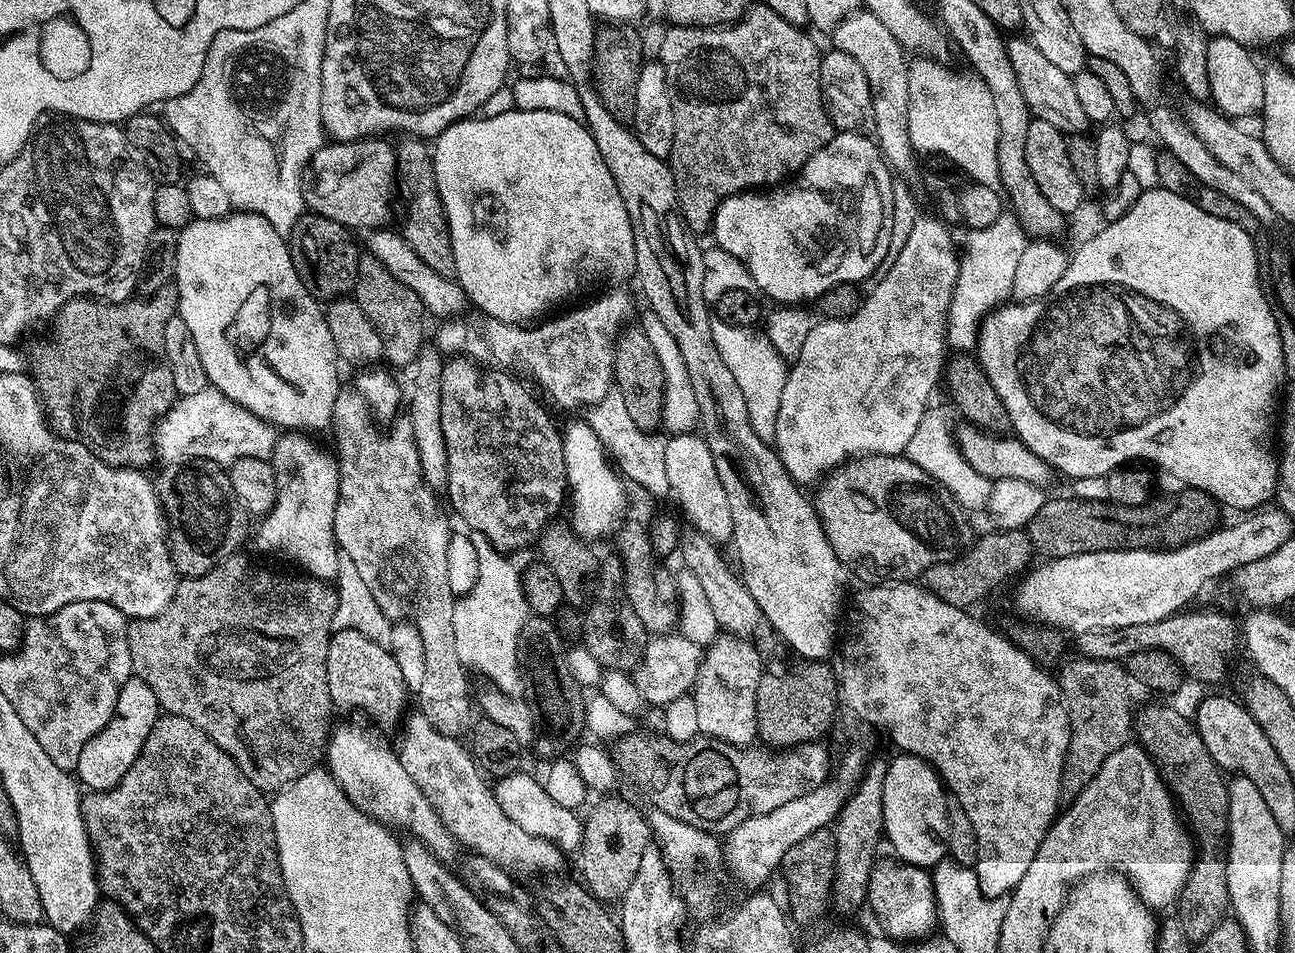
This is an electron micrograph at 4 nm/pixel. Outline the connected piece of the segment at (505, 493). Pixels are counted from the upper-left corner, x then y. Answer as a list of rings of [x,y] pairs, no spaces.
[[[448,358],[444,360],[442,370],[442,438],[446,438],[446,470],[448,471],[448,482],[446,493],[448,492],[447,503],[452,503],[451,511],[461,516],[472,532],[480,532],[487,536],[501,552],[505,554],[516,554],[519,548],[524,548],[527,544],[535,545],[539,541],[541,532],[557,519],[560,507],[565,507],[566,493],[568,492],[568,475],[566,474],[566,462],[564,461],[564,437],[561,429],[556,428],[552,421],[552,416],[519,384],[516,380],[511,380],[509,373],[504,370],[489,370],[468,358]]]

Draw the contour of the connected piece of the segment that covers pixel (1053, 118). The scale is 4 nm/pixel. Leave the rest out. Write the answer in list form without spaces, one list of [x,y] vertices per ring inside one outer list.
[[[1028,38],[1007,41],[1010,65],[1019,78],[1019,89],[1026,99],[1028,111],[1037,120],[1048,122],[1065,134],[1085,133],[1090,121],[1079,103],[1071,76],[1054,66]]]

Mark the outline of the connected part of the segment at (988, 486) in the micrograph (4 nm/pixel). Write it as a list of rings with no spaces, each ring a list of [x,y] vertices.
[[[934,406],[924,412],[922,421],[919,422],[913,437],[907,443],[904,455],[930,474],[940,485],[946,486],[951,496],[965,508],[965,511],[983,511],[987,507],[992,489],[991,479],[974,470],[966,462],[964,455],[960,452],[954,428],[952,432],[952,420],[944,409]]]

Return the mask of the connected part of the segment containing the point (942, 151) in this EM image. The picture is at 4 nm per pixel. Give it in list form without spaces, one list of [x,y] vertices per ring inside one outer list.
[[[916,58],[908,65],[908,129],[913,149],[925,148],[928,152],[937,152],[950,163],[960,164],[961,170],[975,183],[999,189],[1000,131],[994,98],[982,80],[973,75],[951,72],[940,64],[943,63],[932,58]]]

